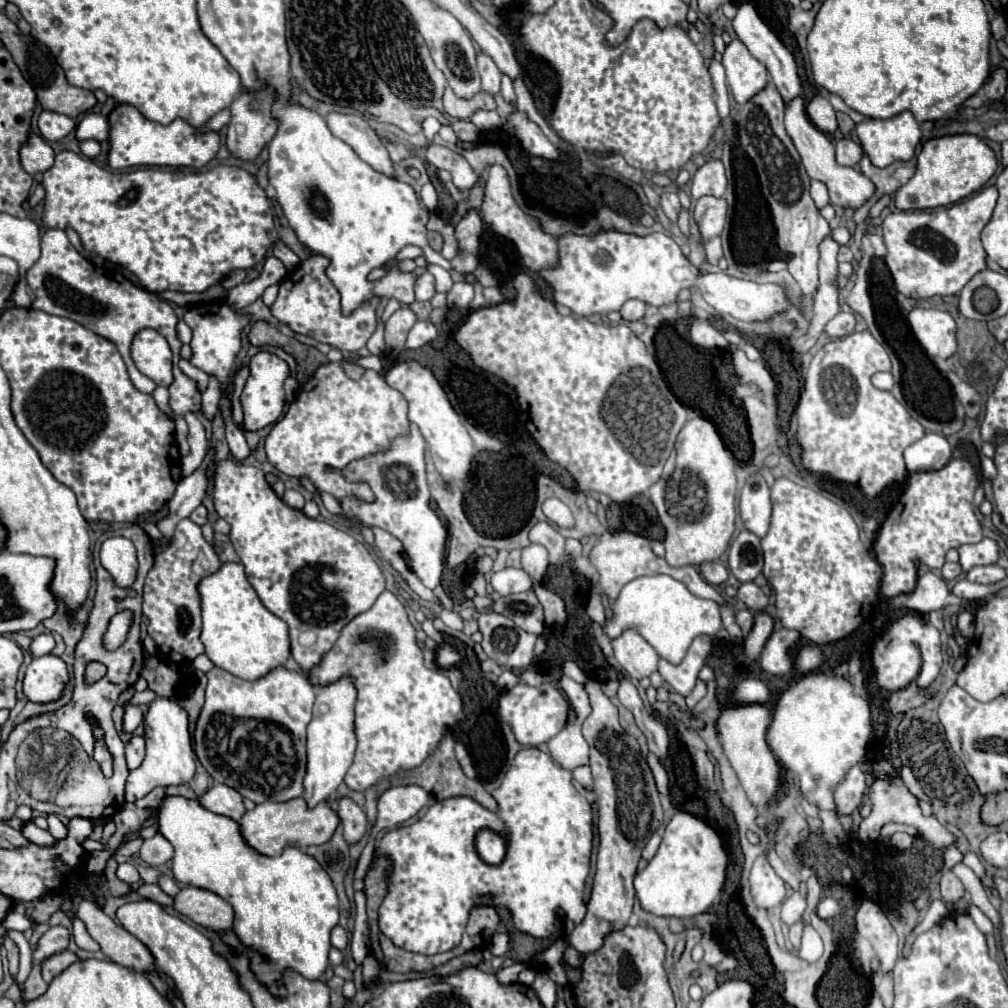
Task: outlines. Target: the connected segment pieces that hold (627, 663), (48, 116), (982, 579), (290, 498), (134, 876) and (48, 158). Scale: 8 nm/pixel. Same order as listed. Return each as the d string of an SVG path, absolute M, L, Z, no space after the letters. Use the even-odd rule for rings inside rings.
M627 630L619 638L611 640L611 644L617 662L625 668L625 672L631 678L641 680L657 670L657 662L659 662L657 652L637 632Z
M43 110L39 114L37 126L39 126L39 132L45 140L61 140L75 128L75 120L65 114L59 114L59 112Z
M997 564L977 566L977 568L973 568L971 572L965 574L967 580L971 580L971 582L979 582L979 584L993 584L993 582L1003 580L1005 576L1007 576L1005 570L1003 570L1001 566L997 566Z
M285 490L283 502L285 502L287 506L291 506L291 508L297 508L297 510L301 510L301 508L305 506L305 498L303 498L301 492L297 492L297 490Z
M119 864L117 866L117 878L127 882L127 884L135 884L141 880L141 876L133 864Z
M31 134L27 144L21 148L21 164L29 174L49 170L53 166L53 158L55 154L51 146L41 136L35 136L35 134Z

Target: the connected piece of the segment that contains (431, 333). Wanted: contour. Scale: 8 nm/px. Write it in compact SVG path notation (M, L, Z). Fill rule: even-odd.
M417 322L407 336L407 348L411 348L411 350L421 348L421 346L429 344L435 336L437 336L437 328L431 322Z

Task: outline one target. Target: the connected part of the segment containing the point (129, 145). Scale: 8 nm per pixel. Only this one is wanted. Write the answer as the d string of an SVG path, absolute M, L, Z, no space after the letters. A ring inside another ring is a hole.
M119 104L109 114L109 166L115 170L131 166L193 166L203 168L219 150L219 134L197 134L193 126L177 118L163 126L147 120L135 106Z

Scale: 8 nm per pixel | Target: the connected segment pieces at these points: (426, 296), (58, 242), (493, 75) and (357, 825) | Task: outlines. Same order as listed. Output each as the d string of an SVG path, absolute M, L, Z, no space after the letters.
M425 272L417 278L417 284L415 284L415 296L419 302L425 302L425 300L431 300L435 296L435 278Z
M47 230L43 234L41 240L41 256L39 260L27 270L27 284L31 286L31 290L35 292L35 302L33 308L43 310L47 314L53 316L65 316L71 318L79 324L83 324L85 328L89 328L91 332L111 340L113 344L117 344L131 382L135 384L137 390L141 392L153 392L155 390L155 382L147 376L143 376L135 366L133 360L129 356L129 344L135 336L135 332L143 330L143 328L153 328L159 334L165 336L165 340L171 346L173 352L173 382L167 388L169 390L169 408L173 414L177 416L185 416L189 410L191 412L199 412L201 410L201 394L195 386L195 382L191 378L187 378L177 362L179 362L179 348L181 342L177 338L175 326L177 326L177 316L175 316L174 308L169 302L161 300L157 294L147 292L143 288L137 288L135 284L131 284L125 278L109 278L105 274L101 274L101 268L97 268L93 262L89 262L87 258L83 258L69 242L67 234L63 230Z
M483 52L477 56L477 68L479 68L479 74L481 74L483 90L489 92L491 96L497 96L501 92L501 72L499 72L499 68Z
M341 798L339 806L337 806L337 814L341 818L343 824L343 836L347 844L357 844L367 830L367 818L363 808L359 808L353 800L349 798Z

